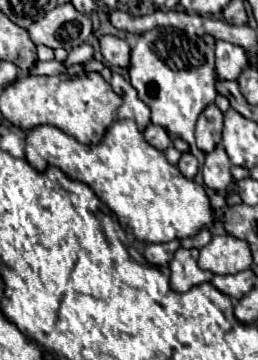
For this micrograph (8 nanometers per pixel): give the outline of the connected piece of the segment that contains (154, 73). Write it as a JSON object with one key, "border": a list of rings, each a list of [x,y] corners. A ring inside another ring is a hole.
{"border":[[[157,27],[151,31],[145,31],[139,35],[137,45],[131,49],[131,63],[129,63],[129,79],[131,85],[137,89],[139,99],[151,109],[151,123],[161,125],[171,137],[179,137],[187,141],[190,153],[193,154],[200,166],[205,161],[205,153],[195,145],[195,123],[199,113],[215,101],[217,89],[215,89],[215,53],[213,47],[209,47],[199,37],[189,37],[185,31],[175,27]]]}

